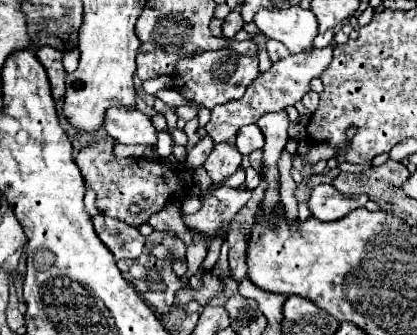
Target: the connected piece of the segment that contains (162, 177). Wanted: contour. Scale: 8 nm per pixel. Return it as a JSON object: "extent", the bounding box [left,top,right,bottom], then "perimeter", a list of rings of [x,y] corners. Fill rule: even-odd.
{"extent":[76,137,190,227],"perimeter":[[[106,137],[98,145],[82,149],[76,157],[76,165],[80,167],[84,183],[96,191],[96,209],[100,213],[118,217],[132,227],[140,227],[140,225],[148,223],[150,215],[160,211],[172,195],[176,195],[180,191],[186,193],[184,185],[190,181],[190,175],[180,177],[180,171],[166,167],[162,163],[162,159],[156,159],[156,161],[148,161],[142,157],[140,159],[136,159],[136,157],[114,159],[112,149],[114,149],[114,139]],[[131,203],[140,205],[140,209],[142,209],[140,215],[130,215]]]}

